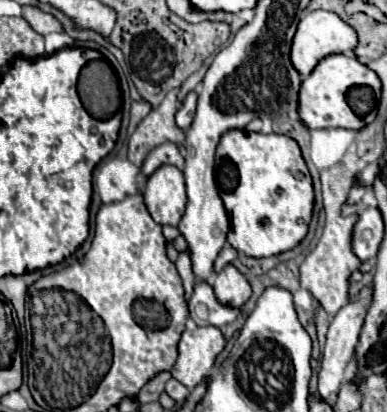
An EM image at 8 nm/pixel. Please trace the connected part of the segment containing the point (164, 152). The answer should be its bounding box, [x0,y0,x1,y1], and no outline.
[141,143,183,177]

